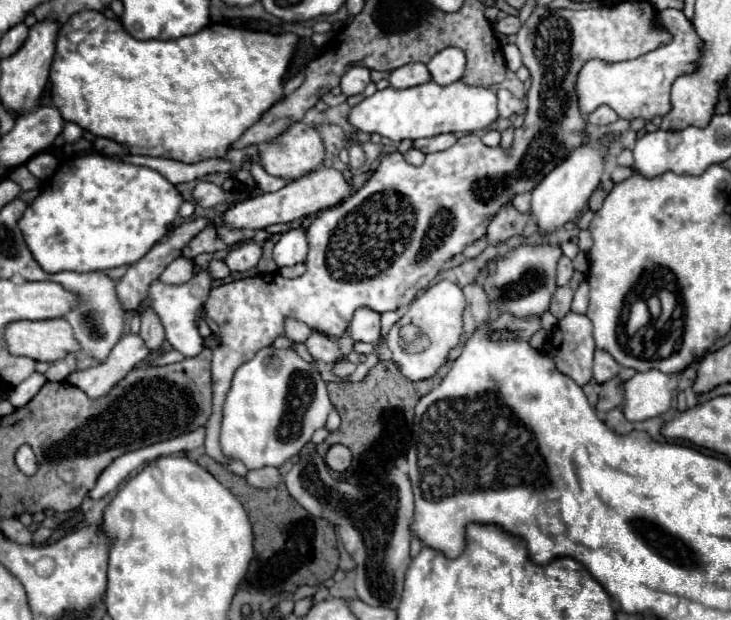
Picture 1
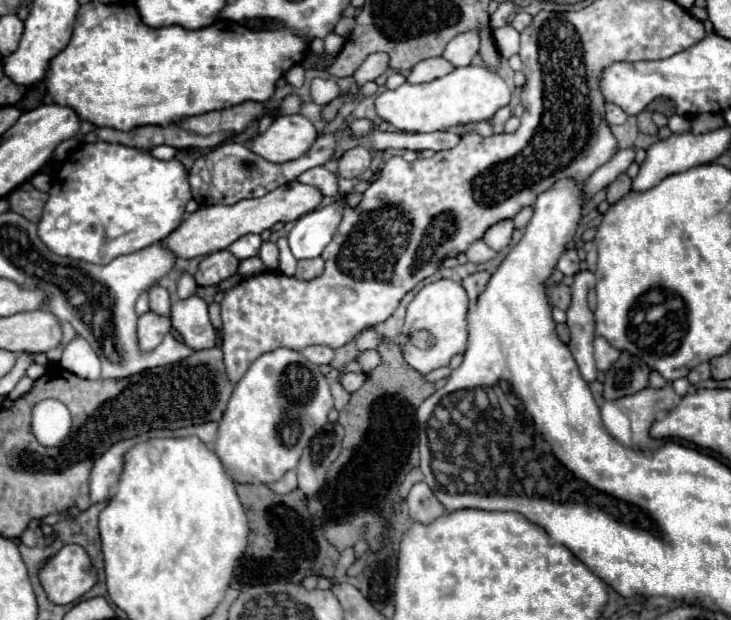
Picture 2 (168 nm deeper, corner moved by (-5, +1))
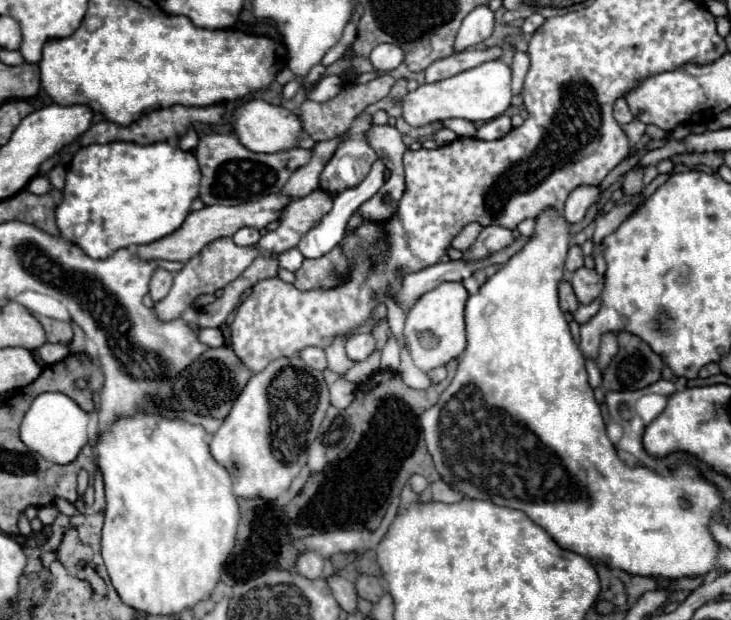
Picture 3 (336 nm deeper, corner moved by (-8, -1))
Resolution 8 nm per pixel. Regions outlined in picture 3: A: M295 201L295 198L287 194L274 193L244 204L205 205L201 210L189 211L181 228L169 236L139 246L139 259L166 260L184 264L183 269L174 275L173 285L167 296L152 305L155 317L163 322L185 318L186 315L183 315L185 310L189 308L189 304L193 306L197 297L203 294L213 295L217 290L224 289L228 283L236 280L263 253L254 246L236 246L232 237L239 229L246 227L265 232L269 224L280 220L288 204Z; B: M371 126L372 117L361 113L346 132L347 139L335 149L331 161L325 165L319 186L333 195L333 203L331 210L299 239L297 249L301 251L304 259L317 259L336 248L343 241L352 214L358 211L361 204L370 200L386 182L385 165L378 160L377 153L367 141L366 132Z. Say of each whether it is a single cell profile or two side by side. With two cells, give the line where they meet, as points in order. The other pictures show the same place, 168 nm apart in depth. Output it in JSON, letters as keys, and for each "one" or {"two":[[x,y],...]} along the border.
{"A":{"two":[[231,238],[220,237],[211,241],[184,264]]},"B":{"two":[[377,158],[370,166],[370,170],[357,184],[342,189],[333,196]]}}

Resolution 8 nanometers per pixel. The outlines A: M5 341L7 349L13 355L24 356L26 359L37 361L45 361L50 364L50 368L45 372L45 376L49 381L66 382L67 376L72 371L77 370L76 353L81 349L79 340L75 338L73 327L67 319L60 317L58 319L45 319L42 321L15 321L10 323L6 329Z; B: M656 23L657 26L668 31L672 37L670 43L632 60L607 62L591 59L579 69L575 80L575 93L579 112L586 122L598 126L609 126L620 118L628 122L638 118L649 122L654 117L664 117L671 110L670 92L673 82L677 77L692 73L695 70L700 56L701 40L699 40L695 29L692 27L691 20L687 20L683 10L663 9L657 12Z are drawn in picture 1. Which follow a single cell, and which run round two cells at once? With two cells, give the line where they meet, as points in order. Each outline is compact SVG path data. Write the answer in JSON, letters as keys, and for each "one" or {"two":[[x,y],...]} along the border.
{"A":{"two":[[74,355],[69,353],[64,358],[60,358],[50,364]]},"B":{"two":[[619,118],[606,104],[600,104],[585,119]]}}

